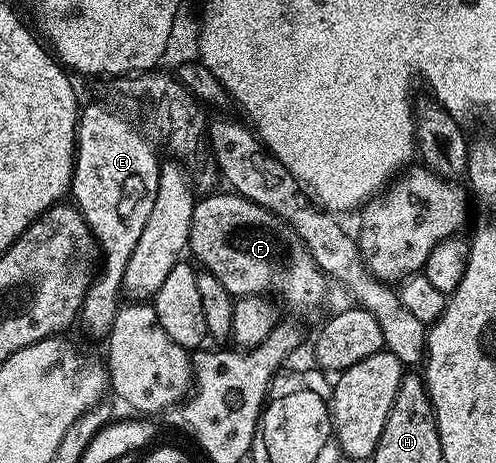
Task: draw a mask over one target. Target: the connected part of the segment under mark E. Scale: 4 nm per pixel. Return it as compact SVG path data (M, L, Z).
M96 103L81 108L77 123L77 137L75 139L75 156L74 156L74 169L73 169L73 181L71 183L71 196L75 197L76 206L86 219L86 223L90 227L90 232L95 238L95 242L99 247L99 250L104 253L104 265L99 268L97 275L91 280L90 287L85 293L85 299L82 302L82 307L79 311L78 326L80 325L81 331L90 339L96 341L102 339L107 340L111 333L112 325L115 324L116 313L120 306L120 300L118 297L122 295L122 281L124 277L124 269L127 268L128 258L131 256L132 250L135 249L137 241L140 239L140 235L144 231L144 224L148 221L148 216L152 211L152 203L155 201L156 189L159 187L159 169L161 167L160 158L158 159L153 147L150 145L151 140L129 119L119 112L114 113L112 110L98 105Z

